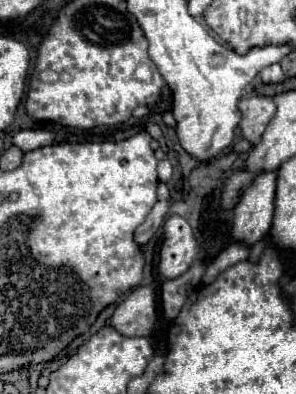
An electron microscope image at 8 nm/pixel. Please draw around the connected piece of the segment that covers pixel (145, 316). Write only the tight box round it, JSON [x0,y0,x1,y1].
[111,286,155,336]

